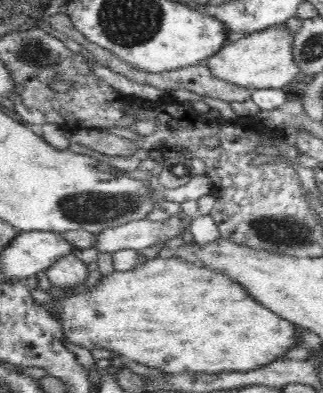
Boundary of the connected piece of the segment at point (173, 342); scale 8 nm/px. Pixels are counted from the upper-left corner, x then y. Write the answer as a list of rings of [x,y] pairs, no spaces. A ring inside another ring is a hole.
[[[158,256],[153,258],[153,260],[147,260],[145,264],[138,264],[135,268],[127,270],[127,272],[111,272],[111,274],[107,274],[107,277],[103,276],[101,282],[97,286],[93,286],[91,291],[89,288],[84,290],[83,286],[83,288],[78,288],[75,294],[71,294],[68,291],[61,298],[53,298],[53,306],[54,309],[50,308],[48,312],[53,319],[56,319],[61,324],[64,340],[68,340],[71,344],[75,344],[75,346],[84,346],[90,351],[95,350],[95,348],[105,348],[105,350],[117,352],[114,355],[119,356],[121,360],[132,360],[137,364],[166,372],[166,374],[179,374],[181,372],[189,374],[219,374],[219,372],[229,371],[249,372],[278,360],[285,351],[297,347],[295,342],[297,342],[297,328],[299,327],[271,313],[268,308],[261,306],[249,295],[249,291],[245,291],[245,287],[239,285],[231,277],[227,277],[225,273],[219,273],[219,271],[207,269],[195,265],[195,263],[189,263],[175,256],[167,259],[161,259]]]

